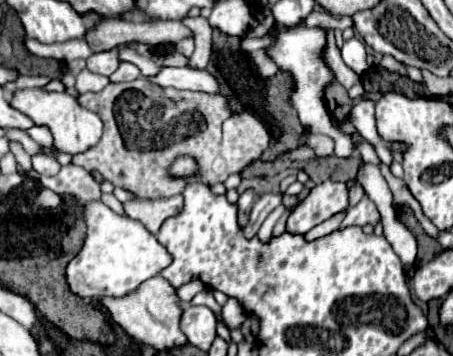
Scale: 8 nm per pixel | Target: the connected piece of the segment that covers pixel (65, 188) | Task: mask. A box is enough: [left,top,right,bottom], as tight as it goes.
[38,165,100,203]

